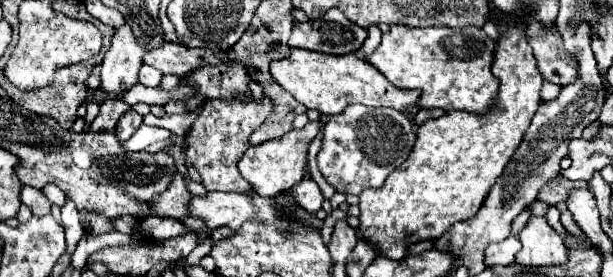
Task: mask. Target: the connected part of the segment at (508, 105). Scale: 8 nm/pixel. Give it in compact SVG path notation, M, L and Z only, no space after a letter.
M511 19L497 41L495 55L493 55L493 75L499 79L499 93L495 99L495 105L485 113L467 113L467 111L451 111L445 113L439 119L429 119L423 125L417 127L417 141L409 153L409 157L403 161L401 167L397 167L385 181L381 189L365 189L365 193L359 195L359 231L361 237L369 243L373 243L379 249L381 257L389 259L403 259L405 247L415 241L423 239L437 239L441 237L453 223L465 221L473 217L483 199L487 197L489 189L501 175L505 163L509 157L513 157L517 145L521 143L525 131L529 129L529 121L533 119L535 111L539 109L541 101L541 83L543 77L537 69L537 59L533 57L533 49L529 49L529 39L525 37L525 23L519 23Z

